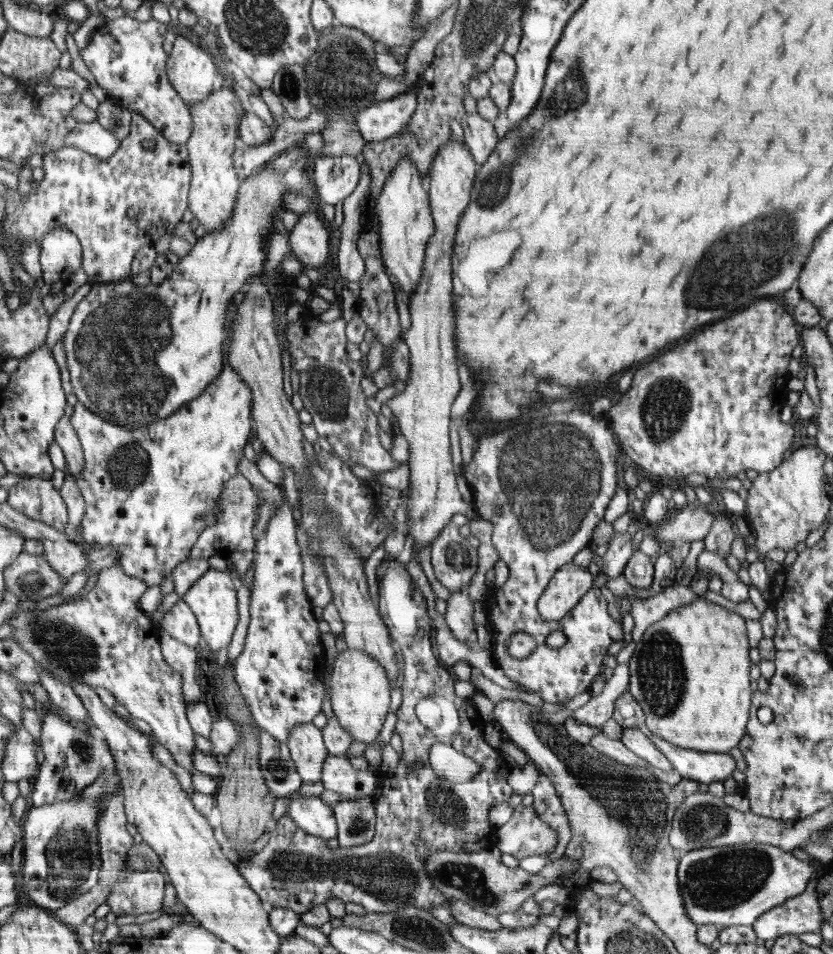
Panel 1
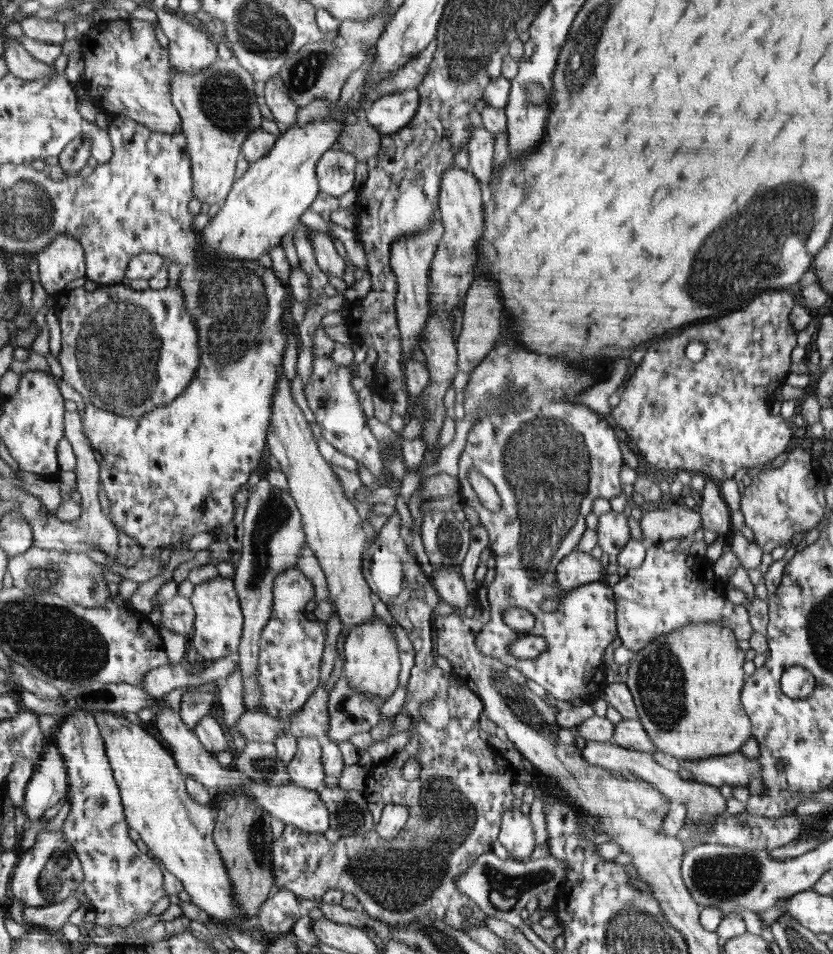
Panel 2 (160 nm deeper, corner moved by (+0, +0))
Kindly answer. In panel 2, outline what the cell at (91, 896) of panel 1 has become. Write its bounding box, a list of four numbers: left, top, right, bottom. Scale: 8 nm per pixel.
[22,898,80,930]

